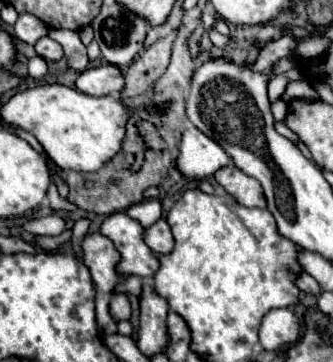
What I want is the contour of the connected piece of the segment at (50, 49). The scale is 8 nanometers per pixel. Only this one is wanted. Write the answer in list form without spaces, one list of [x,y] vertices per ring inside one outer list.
[[[42,37],[34,47],[36,47],[36,53],[48,61],[60,61],[64,57],[62,45],[50,37]]]

